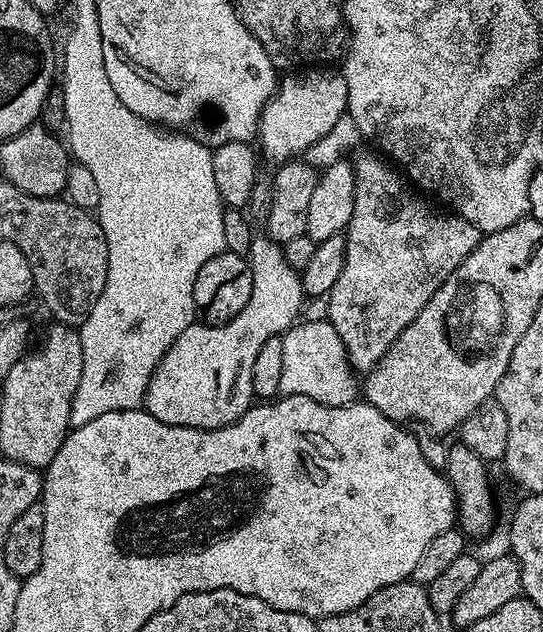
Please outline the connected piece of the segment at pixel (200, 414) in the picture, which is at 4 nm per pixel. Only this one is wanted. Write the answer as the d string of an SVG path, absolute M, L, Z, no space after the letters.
M236 315L223 325L188 326L168 347L146 388L144 408L160 423L189 429L219 429L246 414L255 400L252 363L260 347L275 336L270 319L254 321Z

